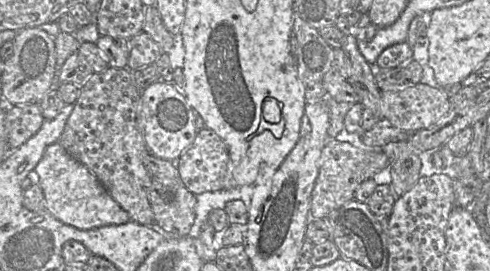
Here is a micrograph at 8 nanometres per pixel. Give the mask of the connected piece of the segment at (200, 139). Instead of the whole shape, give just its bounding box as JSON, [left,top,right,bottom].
[176,126,235,196]

